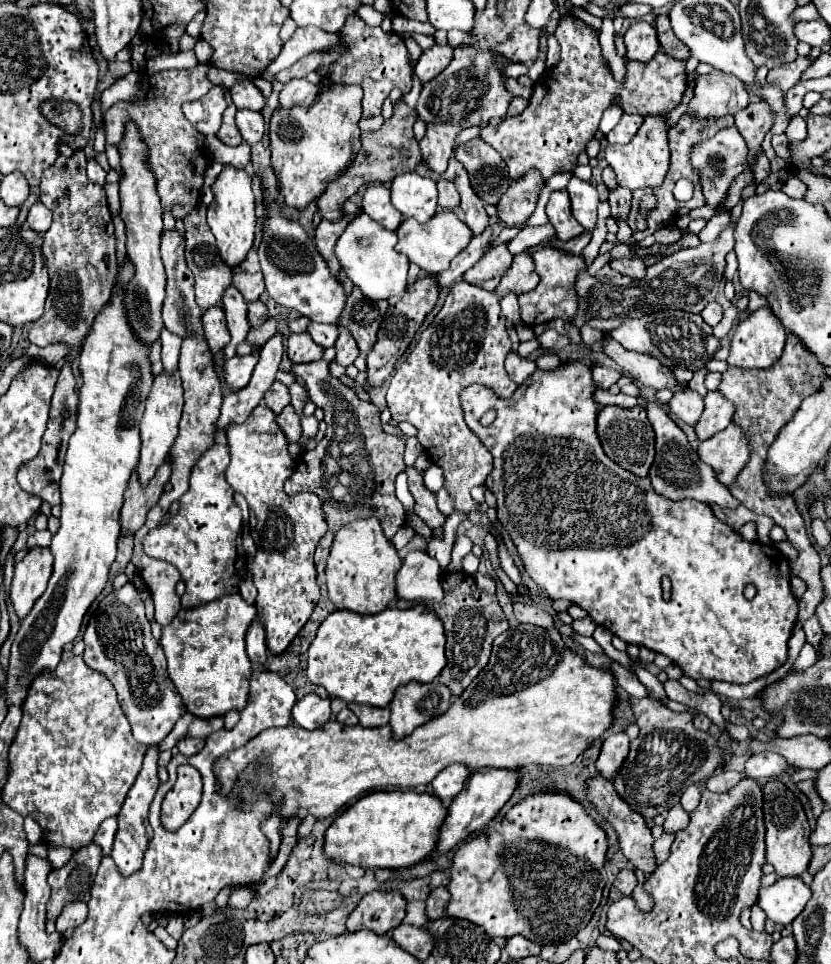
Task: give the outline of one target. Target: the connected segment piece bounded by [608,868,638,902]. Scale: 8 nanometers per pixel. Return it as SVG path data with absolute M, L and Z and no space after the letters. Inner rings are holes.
M628 868L620 870L620 874L616 876L616 880L610 888L610 900L608 902L616 902L624 896L630 896L632 890L636 888L636 884L638 884L638 880L636 880L636 874L632 870L628 870Z

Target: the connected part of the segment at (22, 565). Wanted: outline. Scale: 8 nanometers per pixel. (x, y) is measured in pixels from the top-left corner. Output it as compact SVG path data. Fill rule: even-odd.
M30 548L24 560L16 564L10 598L20 620L32 610L36 598L44 594L52 574L52 564L54 556L50 554L50 548Z

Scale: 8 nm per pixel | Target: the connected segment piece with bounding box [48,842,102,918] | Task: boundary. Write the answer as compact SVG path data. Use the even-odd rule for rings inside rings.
M90 842L88 846L74 852L74 856L60 870L52 870L48 884L52 888L48 900L48 918L56 918L62 912L62 906L72 900L82 900L84 894L92 888L94 874L102 860L102 850Z

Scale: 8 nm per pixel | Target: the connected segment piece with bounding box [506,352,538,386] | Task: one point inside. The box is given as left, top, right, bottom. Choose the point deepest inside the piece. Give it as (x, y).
(518, 369)

